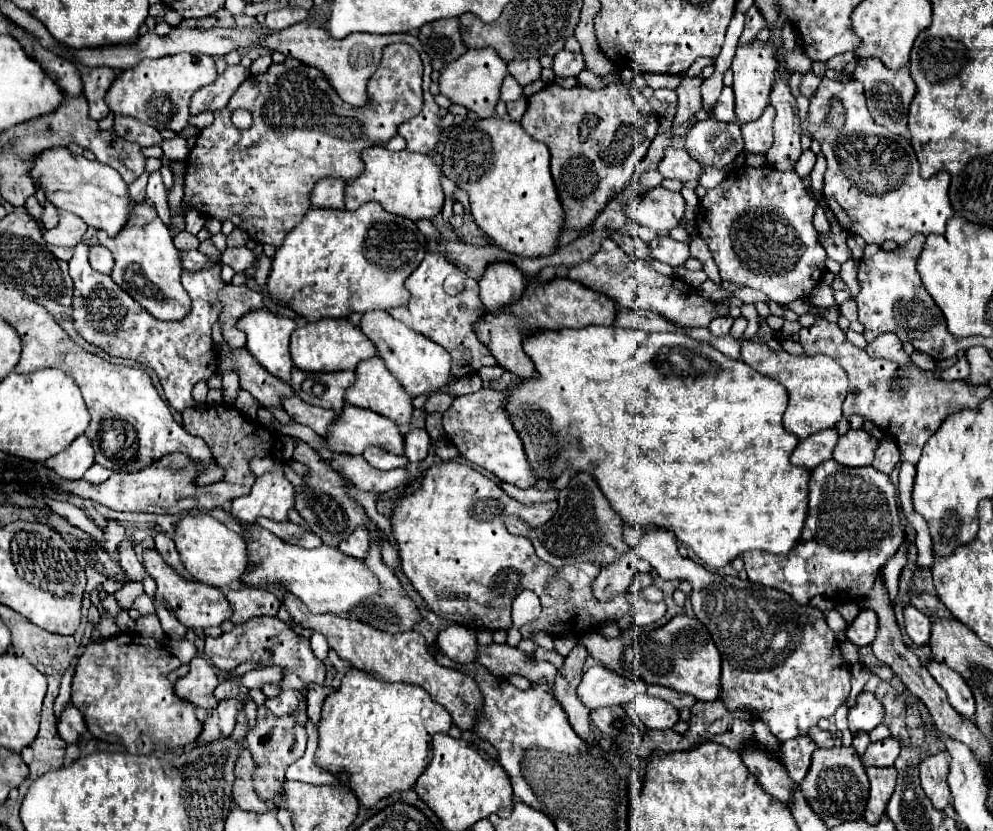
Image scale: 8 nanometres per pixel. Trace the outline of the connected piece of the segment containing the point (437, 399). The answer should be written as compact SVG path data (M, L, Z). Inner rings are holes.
M435 393L433 397L427 399L425 411L427 411L427 413L433 413L433 411L441 411L441 413L443 413L443 411L451 405L451 401L455 401L455 395L449 395L449 393Z

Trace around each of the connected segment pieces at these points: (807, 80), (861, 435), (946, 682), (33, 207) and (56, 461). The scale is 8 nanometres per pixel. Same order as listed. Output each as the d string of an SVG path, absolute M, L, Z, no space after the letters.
M807 71L807 73L803 73L801 85L799 85L799 89L801 89L801 95L803 95L803 97L807 97L807 99L811 99L811 97L813 97L813 93L817 91L819 83L821 83L821 79L819 79L819 77L817 77L813 71Z
M849 429L839 437L833 451L833 459L845 467L865 467L871 465L879 441L863 429Z
M931 661L927 665L927 671L945 689L949 705L953 709L957 709L957 713L961 713L961 717L971 717L973 719L975 699L973 699L973 693L969 689L969 685L965 683L965 679L959 673L955 673L953 669L949 669L947 665L935 663L935 661Z
M31 195L31 197L25 201L25 209L27 209L29 215L35 217L37 225L41 225L41 229L45 229L45 227L43 227L43 221L41 221L41 217L43 217L43 205L37 201L35 195Z
M81 435L65 451L49 457L45 465L63 479L83 479L85 471L95 463L95 451L91 441Z

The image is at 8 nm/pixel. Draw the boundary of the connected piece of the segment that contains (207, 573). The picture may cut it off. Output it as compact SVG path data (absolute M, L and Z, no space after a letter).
M201 513L201 515L187 515L177 523L177 529L173 531L173 541L175 547L181 555L181 561L187 569L187 573L207 585L213 587L225 587L231 583L239 583L243 573L247 571L247 543L245 539L227 529L221 521L217 521L215 517Z

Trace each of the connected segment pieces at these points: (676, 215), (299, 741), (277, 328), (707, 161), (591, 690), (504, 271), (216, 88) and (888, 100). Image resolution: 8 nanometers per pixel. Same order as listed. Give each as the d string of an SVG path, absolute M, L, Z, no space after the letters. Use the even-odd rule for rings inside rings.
M655 187L645 195L631 199L625 207L627 215L653 231L671 231L677 227L685 213L685 199L681 193Z
M259 707L257 725L255 725L255 729L251 729L247 733L247 743L249 743L249 751L251 751L255 767L257 767L255 775L253 775L255 791L263 801L273 801L281 793L285 769L305 753L305 743L307 743L305 727L297 725L291 715L275 717L265 707Z
M255 311L255 313L247 313L245 317L241 317L237 327L241 331L245 331L245 335L247 335L247 345L245 347L253 355L253 359L261 367L265 367L271 375L289 383L291 369L293 369L293 361L289 357L289 337L297 327L295 321L291 321L287 317L281 317L281 315L275 315L271 311Z
M713 117L697 121L685 137L685 149L701 167L723 169L743 151L741 125L721 123Z
M601 663L589 667L577 687L579 699L591 711L597 707L625 705L645 691L647 685L643 681L629 681L619 673L611 673L611 669L605 669Z
M493 263L481 277L479 287L485 309L489 313L495 313L511 305L511 301L519 301L519 297L523 297L527 279L511 263Z
M231 65L225 69L223 75L213 81L213 85L205 85L193 95L191 101L191 115L197 115L201 111L217 111L225 109L231 95L237 91L237 87L249 77L249 69L243 65Z
M869 57L869 59L859 59L857 61L853 77L857 81L861 81L863 87L865 87L867 107L869 107L869 113L875 119L875 123L887 127L893 135L905 135L907 133L909 105L911 105L911 101L913 101L913 97L917 93L917 87L913 83L913 79L909 77L909 69L903 67L899 71L891 71L881 61Z

